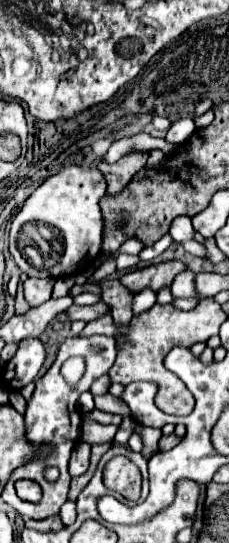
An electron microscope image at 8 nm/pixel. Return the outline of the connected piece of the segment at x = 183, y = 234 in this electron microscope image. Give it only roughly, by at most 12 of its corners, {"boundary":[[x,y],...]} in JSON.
{"boundary":[[176,217],[170,227],[174,241],[194,239],[190,217]]}

